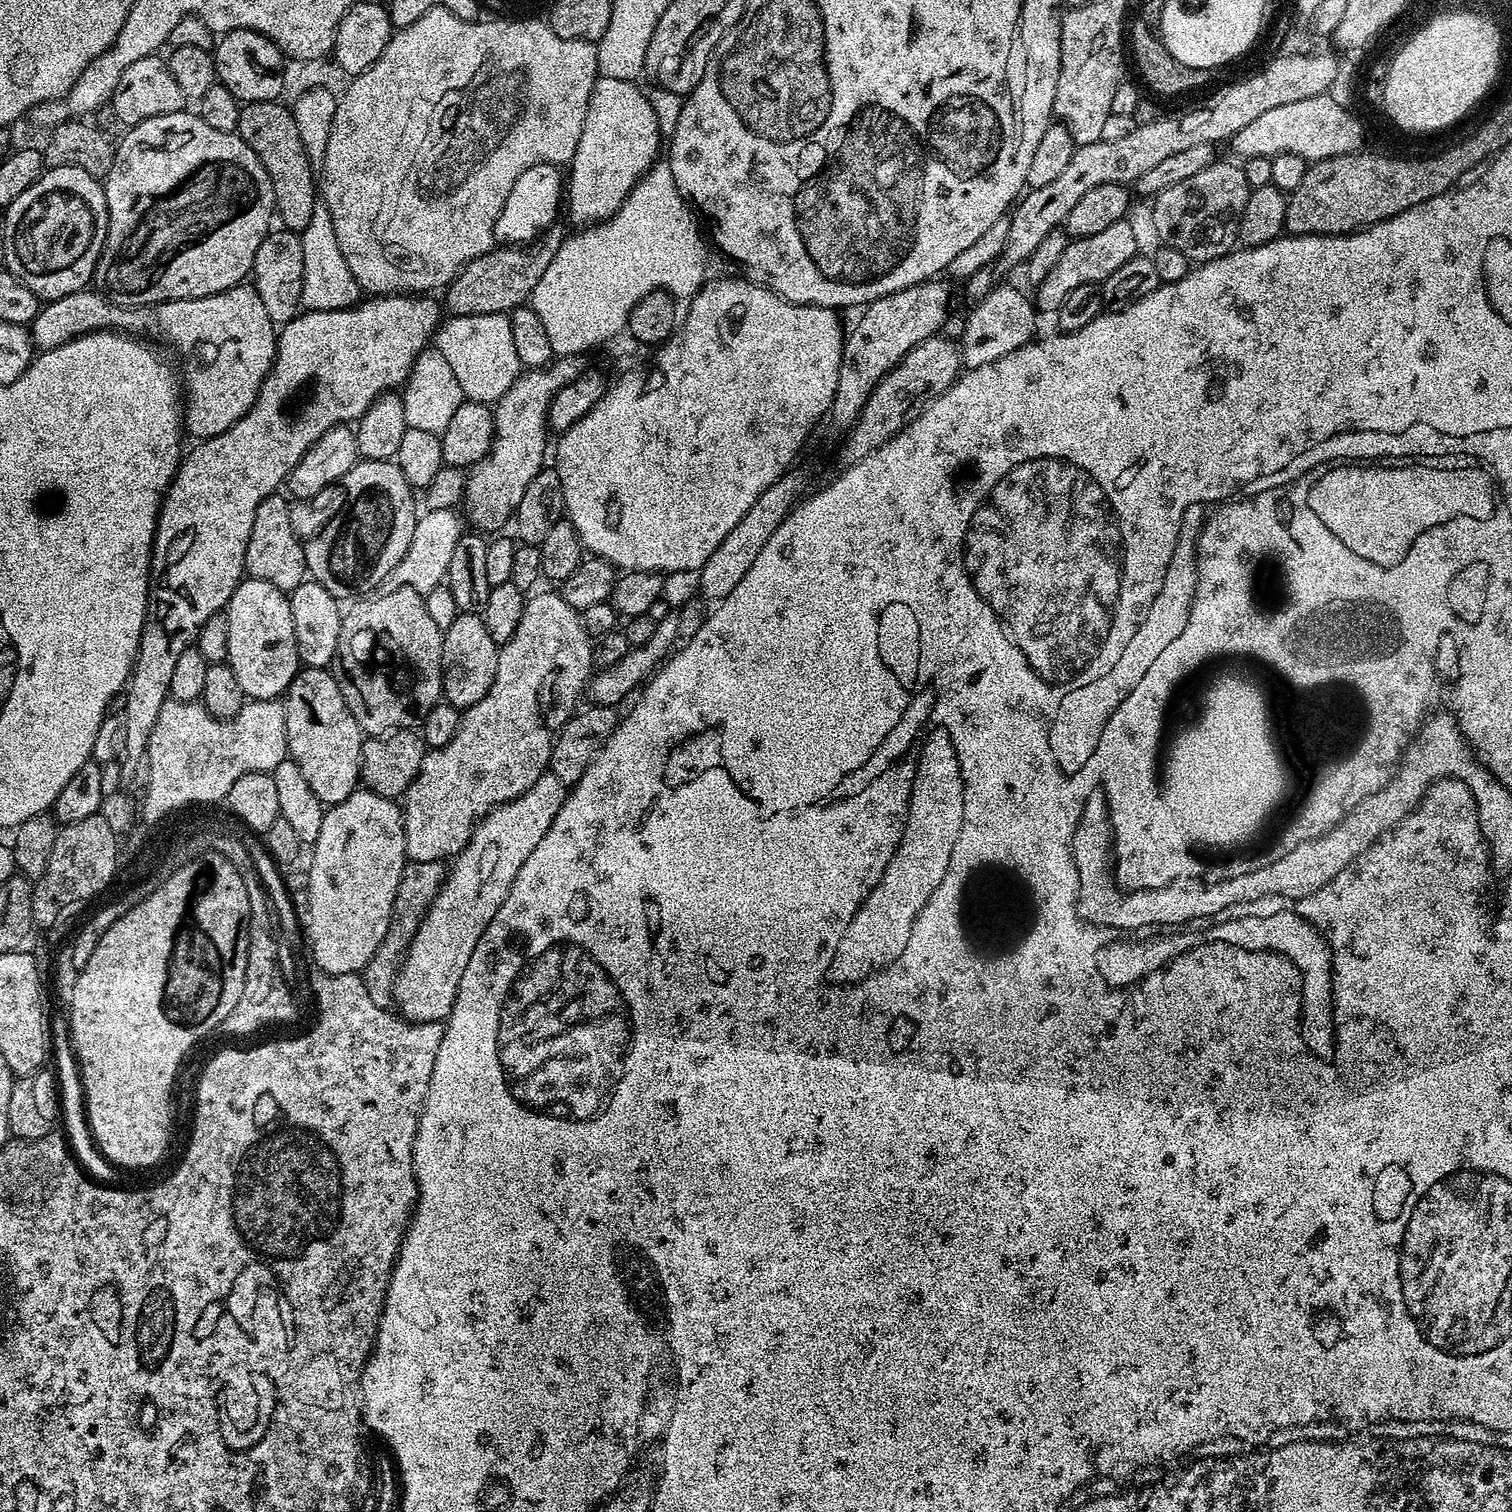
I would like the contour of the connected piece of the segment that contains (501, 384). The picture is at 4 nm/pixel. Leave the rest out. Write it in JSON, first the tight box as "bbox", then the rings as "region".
{"bbox":[434,312,522,405],"region":[[[502,312],[470,314],[469,316],[449,315],[436,330],[434,348],[454,370],[465,397],[474,403],[495,405],[496,401],[502,398],[502,394],[506,394],[506,390],[510,390],[510,386],[520,377],[522,371],[518,350],[514,346],[514,330],[510,326],[508,316]]]}

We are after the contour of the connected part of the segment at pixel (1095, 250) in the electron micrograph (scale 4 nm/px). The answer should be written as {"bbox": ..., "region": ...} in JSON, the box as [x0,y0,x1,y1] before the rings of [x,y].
{"bbox":[1034,219,1138,314],"region":[[[1122,219],[1114,222],[1114,226],[1106,226],[1106,230],[1101,230],[1098,234],[1069,239],[1066,254],[1058,258],[1054,270],[1050,270],[1050,274],[1046,274],[1044,281],[1035,289],[1034,303],[1037,309],[1041,313],[1055,314],[1062,306],[1062,302],[1066,302],[1070,290],[1087,284],[1103,285],[1104,280],[1110,278],[1114,270],[1118,270],[1118,266],[1130,262],[1130,258],[1138,254],[1138,248],[1136,248],[1136,232],[1128,223],[1127,219]]]}

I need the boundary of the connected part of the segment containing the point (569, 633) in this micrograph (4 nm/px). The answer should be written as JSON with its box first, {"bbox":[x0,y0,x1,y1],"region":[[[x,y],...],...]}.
{"bbox":[402,591,594,862],"region":[[[537,591],[537,596],[529,595],[524,602],[522,610],[522,622],[518,622],[518,630],[514,630],[514,638],[510,638],[506,643],[499,645],[498,648],[498,670],[494,674],[494,682],[490,682],[490,690],[486,690],[486,698],[474,702],[474,706],[463,709],[460,712],[460,721],[458,722],[457,733],[454,734],[450,742],[441,748],[434,748],[425,751],[424,761],[414,778],[414,782],[406,789],[402,797],[402,811],[404,814],[404,837],[406,838],[406,850],[408,851],[408,860],[417,860],[418,862],[434,862],[435,860],[451,861],[460,855],[460,852],[472,837],[472,831],[476,829],[477,823],[484,819],[488,813],[492,812],[498,806],[509,804],[514,798],[526,794],[538,778],[548,771],[550,762],[550,750],[553,742],[556,741],[556,735],[562,730],[565,722],[577,711],[581,703],[580,695],[585,695],[586,689],[590,684],[590,677],[594,672],[592,663],[593,637],[589,636],[584,628],[584,622],[581,613],[570,602],[566,602],[560,596],[559,591],[552,592]]]}

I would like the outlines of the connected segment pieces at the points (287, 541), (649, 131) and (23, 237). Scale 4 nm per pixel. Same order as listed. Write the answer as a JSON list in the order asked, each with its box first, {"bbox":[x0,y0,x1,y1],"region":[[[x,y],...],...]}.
[{"bbox":[244,494,306,594],"region":[[[273,494],[262,498],[258,514],[254,514],[250,542],[246,542],[244,571],[251,579],[278,586],[278,590],[285,594],[293,592],[306,579],[304,544],[300,537],[294,534],[294,526],[290,526],[290,500],[287,495]]]},{"bbox":[566,77,661,226],"region":[[[596,77],[586,110],[586,126],[576,158],[570,164],[572,173],[566,176],[568,216],[576,226],[591,226],[610,219],[630,190],[652,169],[656,151],[659,148],[661,151],[660,117],[648,100],[648,92],[639,86],[619,78]]]},{"bbox":[4,166,108,301],"region":[[[78,166],[48,168],[6,209],[4,264],[41,301],[83,292],[93,283],[96,263],[108,233],[103,183]]]}]

